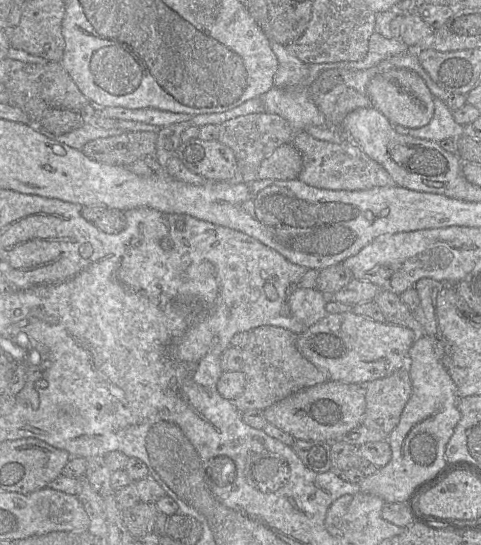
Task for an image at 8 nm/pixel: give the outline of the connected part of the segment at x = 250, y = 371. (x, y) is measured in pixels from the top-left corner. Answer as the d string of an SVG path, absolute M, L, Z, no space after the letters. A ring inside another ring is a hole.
M263 325L250 331L249 341L242 348L244 366L241 371L246 385L242 394L230 400L241 413L264 410L299 390L329 380L325 372L301 354L296 341L296 334L281 327Z

